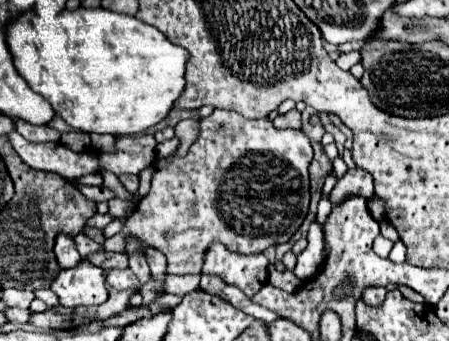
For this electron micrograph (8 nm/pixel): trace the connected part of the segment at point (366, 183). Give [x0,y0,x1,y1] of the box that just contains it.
[330,169,374,207]

